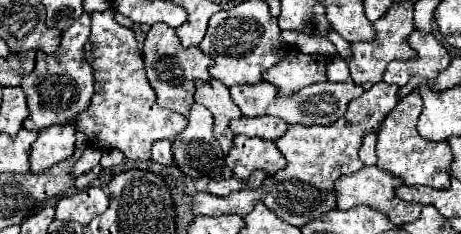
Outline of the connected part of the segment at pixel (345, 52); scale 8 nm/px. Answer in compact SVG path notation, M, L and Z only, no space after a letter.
M332 27L328 29L328 35L326 35L334 45L336 45L336 49L339 53L339 56L342 57L344 60L350 59L351 55L351 49L350 49L350 43L342 39Z

